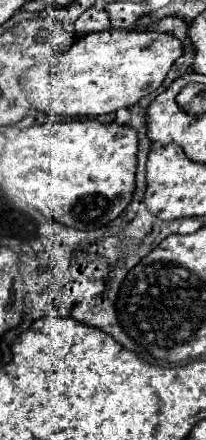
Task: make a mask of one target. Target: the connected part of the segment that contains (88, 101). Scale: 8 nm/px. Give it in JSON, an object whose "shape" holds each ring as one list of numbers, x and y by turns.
{"shape":[[108,28,78,38,62,56,38,62,32,70,24,72,20,82,28,92,30,104,38,112,58,116,102,116,118,108,130,108,140,98,156,92,182,52,184,46,174,34,146,28]]}

